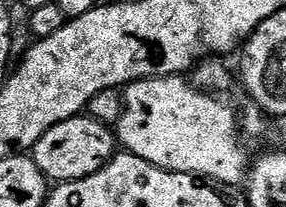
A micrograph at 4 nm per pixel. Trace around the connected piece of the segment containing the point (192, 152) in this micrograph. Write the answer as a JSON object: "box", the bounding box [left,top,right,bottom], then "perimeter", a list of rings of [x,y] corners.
{"box":[114,76,250,188],"perimeter":[[[173,76],[170,78],[143,78],[141,82],[129,82],[123,87],[122,90],[124,96],[124,111],[122,112],[122,120],[114,128],[114,133],[118,139],[119,145],[123,147],[125,151],[134,156],[138,156],[142,160],[146,160],[150,164],[154,164],[158,168],[163,170],[169,170],[175,174],[194,174],[198,178],[203,178],[205,180],[211,180],[216,184],[223,184],[228,188],[236,188],[236,186],[245,181],[246,175],[250,169],[250,157],[244,151],[244,146],[240,143],[240,138],[242,139],[242,130],[238,125],[238,114],[231,110],[224,102],[219,102],[219,97],[213,96],[208,92],[201,92],[187,77],[184,76]]]}

